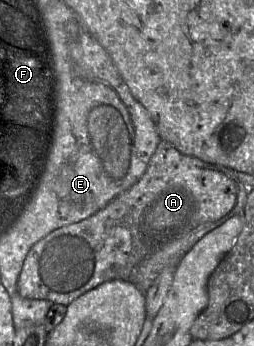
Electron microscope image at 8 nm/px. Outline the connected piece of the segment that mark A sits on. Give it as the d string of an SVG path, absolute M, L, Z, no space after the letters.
M161 140L140 180L113 199L94 215L77 223L63 226L38 241L29 250L17 281L24 298L48 300L68 306L73 300L113 279L126 279L134 266L163 244L191 232L204 223L227 217L238 196L237 171L185 155L172 144Z

